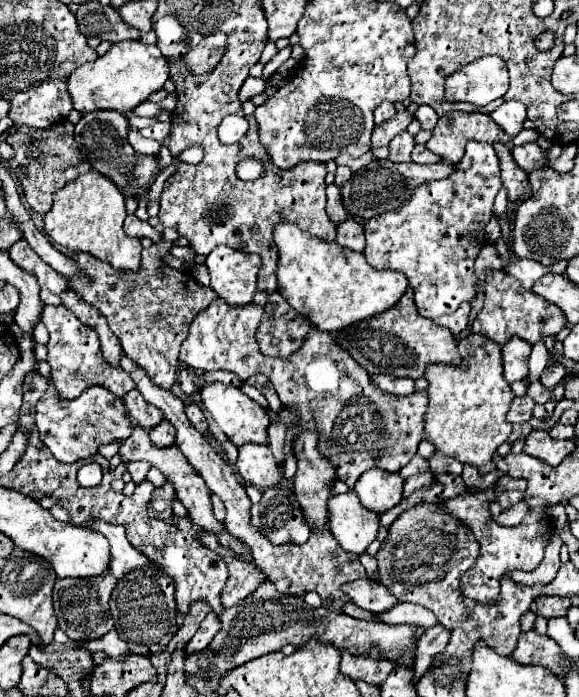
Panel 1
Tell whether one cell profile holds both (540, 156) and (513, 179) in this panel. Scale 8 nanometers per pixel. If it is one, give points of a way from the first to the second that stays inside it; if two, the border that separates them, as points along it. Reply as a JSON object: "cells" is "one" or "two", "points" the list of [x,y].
{"cells":"two","points":[[511,145],[512,155],[514,156],[516,163],[519,165],[519,168],[524,169],[524,171],[527,171],[529,174]]}

